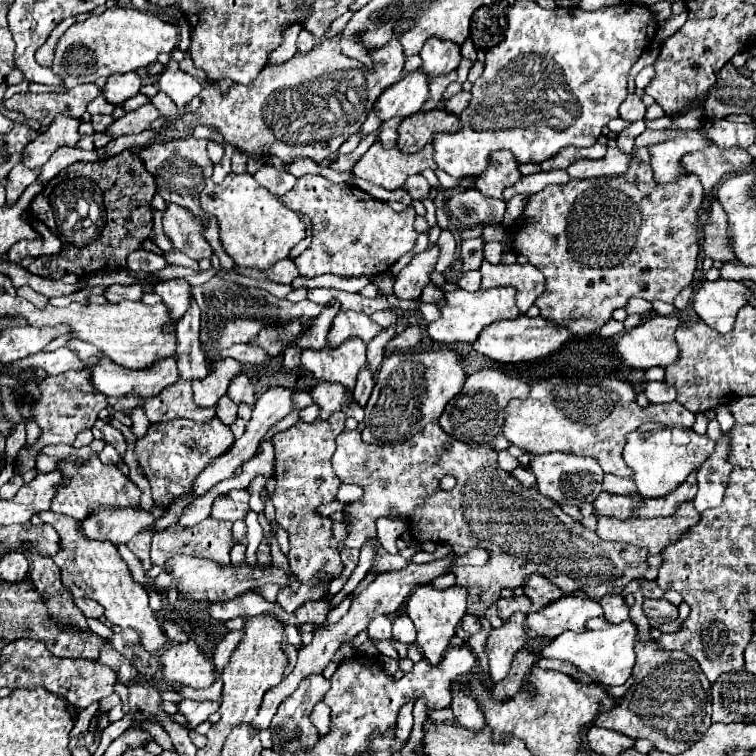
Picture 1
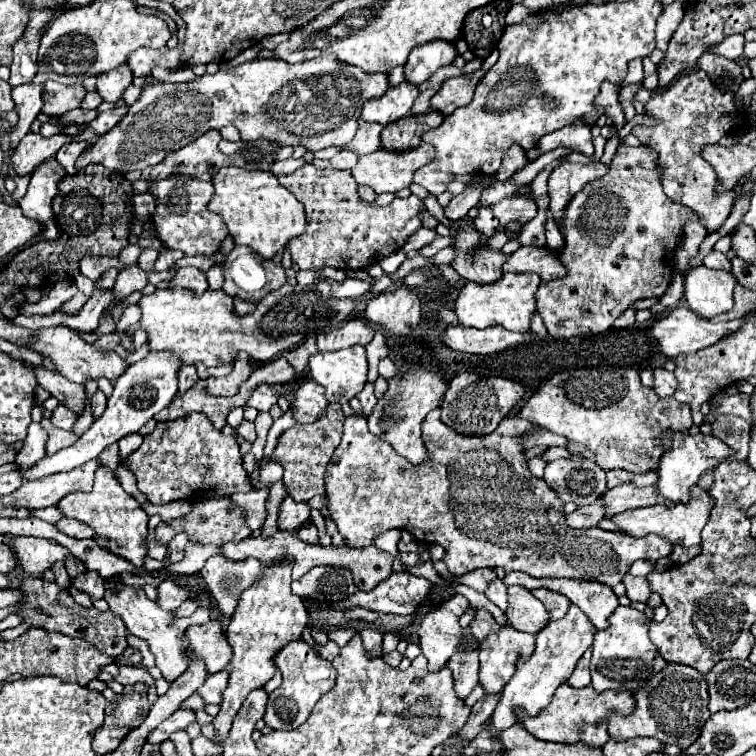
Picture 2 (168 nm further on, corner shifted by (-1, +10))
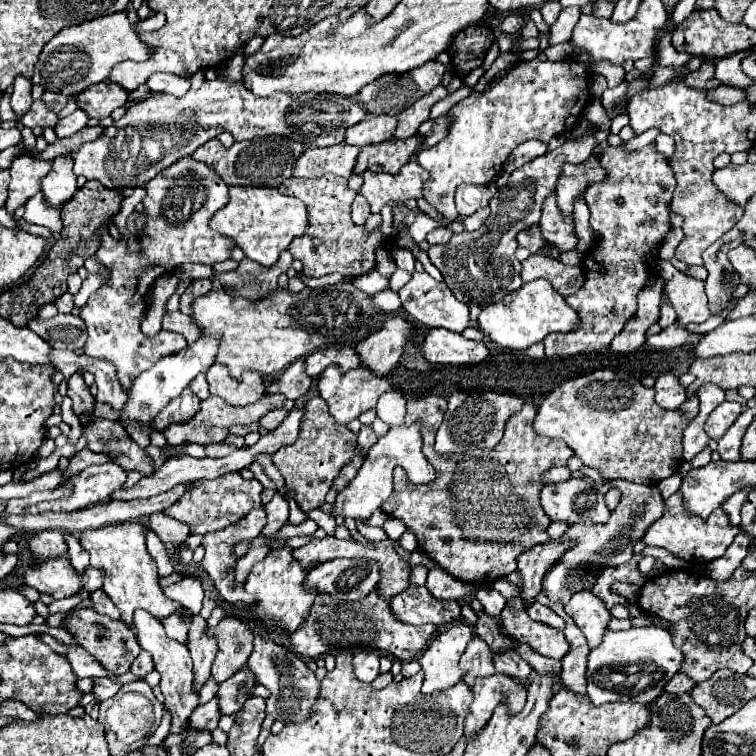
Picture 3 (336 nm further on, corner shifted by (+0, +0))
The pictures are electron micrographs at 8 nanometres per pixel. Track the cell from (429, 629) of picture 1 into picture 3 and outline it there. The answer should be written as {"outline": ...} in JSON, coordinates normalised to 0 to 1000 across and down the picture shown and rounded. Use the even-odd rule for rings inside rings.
{"outline":[[[598,823],[587,836],[574,839],[566,857],[556,868],[558,886],[563,892],[558,913],[574,915],[598,907],[611,899],[611,886],[606,884],[606,870],[614,865],[624,847],[622,828],[616,823]]]}

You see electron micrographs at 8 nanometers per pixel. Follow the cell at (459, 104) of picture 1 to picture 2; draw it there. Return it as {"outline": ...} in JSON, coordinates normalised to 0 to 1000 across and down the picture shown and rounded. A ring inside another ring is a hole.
{"outline":[[[631,93],[626,98],[612,98],[607,103],[594,103],[586,116],[570,130],[570,146],[594,153],[610,140],[618,140],[626,132],[626,122],[634,106],[642,101],[642,93]]]}

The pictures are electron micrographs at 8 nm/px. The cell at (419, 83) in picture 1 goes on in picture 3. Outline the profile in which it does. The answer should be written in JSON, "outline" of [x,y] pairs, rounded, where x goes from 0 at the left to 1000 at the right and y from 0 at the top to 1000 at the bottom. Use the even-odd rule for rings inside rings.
{"outline":[[[492,151],[484,159],[474,161],[471,167],[458,172],[455,190],[468,190],[468,193],[487,193],[487,190],[500,190],[521,183],[526,156],[516,151]]]}

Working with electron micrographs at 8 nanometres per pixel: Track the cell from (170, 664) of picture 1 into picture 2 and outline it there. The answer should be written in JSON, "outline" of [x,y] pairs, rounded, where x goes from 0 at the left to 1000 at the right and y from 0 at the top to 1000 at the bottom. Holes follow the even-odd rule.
{"outline":[[[276,820],[274,825],[258,825],[245,839],[253,849],[253,868],[266,868],[279,892],[292,889],[303,881],[306,854],[298,844],[298,828],[292,820]]]}

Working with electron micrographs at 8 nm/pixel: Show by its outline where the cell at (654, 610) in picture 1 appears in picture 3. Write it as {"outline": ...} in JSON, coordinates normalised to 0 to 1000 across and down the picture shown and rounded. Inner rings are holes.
{"outline":[[[812,770],[812,783],[820,786],[823,791],[833,794],[836,799],[844,796],[844,786],[847,786],[847,775],[841,772],[825,772],[825,770]]]}

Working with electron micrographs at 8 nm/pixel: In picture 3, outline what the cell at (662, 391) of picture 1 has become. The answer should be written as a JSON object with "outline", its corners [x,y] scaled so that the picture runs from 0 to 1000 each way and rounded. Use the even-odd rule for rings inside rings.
{"outline":[[[892,495],[870,497],[865,516],[868,516],[868,532],[881,542],[892,542],[907,529],[905,511],[899,511],[899,505]]]}

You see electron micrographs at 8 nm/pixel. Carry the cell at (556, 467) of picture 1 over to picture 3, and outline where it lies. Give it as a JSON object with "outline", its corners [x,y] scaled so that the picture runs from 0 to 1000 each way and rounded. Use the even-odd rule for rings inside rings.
{"outline":[[[765,632],[722,640],[717,646],[717,672],[733,690],[749,688],[762,693],[783,688],[788,693],[799,693],[807,685],[799,653]]]}

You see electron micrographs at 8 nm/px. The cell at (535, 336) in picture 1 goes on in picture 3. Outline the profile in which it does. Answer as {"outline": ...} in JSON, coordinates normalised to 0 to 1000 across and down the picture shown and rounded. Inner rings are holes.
{"outline":[[[574,434],[561,455],[558,455],[561,474],[574,481],[632,481],[646,471],[646,460],[640,452],[616,450],[606,439]]]}

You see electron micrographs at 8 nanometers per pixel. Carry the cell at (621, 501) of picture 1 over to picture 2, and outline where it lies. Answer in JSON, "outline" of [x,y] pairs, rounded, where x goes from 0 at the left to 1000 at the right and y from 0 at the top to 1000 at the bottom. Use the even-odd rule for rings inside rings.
{"outline":[[[792,659],[792,664],[787,664],[787,667],[763,672],[747,688],[750,688],[753,698],[784,698],[795,690],[795,685],[798,685],[798,664]]]}

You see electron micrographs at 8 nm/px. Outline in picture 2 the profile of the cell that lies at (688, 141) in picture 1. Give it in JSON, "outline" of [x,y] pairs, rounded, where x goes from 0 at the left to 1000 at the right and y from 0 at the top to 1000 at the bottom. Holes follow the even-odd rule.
{"outline":[[[930,93],[903,95],[901,103],[893,103],[882,116],[866,119],[866,124],[852,138],[853,152],[865,155],[869,164],[864,169],[854,165],[837,167],[835,177],[840,177],[853,193],[861,193],[872,204],[872,220],[877,222],[874,243],[877,254],[906,272],[911,272],[935,307],[946,307],[964,286],[972,259],[972,251],[948,254],[948,233],[943,222],[930,212],[927,201],[938,190],[948,190],[954,180],[983,172],[985,156],[972,140],[970,122],[956,122]]]}

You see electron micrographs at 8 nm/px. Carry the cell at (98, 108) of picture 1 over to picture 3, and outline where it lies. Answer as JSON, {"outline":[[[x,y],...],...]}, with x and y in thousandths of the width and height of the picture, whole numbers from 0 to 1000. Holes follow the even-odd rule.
{"outline":[[[101,146],[98,151],[79,159],[79,164],[74,167],[74,177],[77,177],[77,183],[87,183],[87,180],[95,180],[103,172],[108,172],[114,164],[116,164],[116,151],[111,146]]]}

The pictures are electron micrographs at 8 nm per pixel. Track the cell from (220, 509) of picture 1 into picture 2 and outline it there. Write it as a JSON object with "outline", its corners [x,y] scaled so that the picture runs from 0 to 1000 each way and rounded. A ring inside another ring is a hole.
{"outline":[[[332,648],[332,651],[316,651],[306,656],[306,664],[313,667],[321,677],[324,677],[324,688],[327,696],[337,704],[348,696],[351,685],[353,685],[353,675],[351,675],[351,664],[356,659],[356,648]]]}

